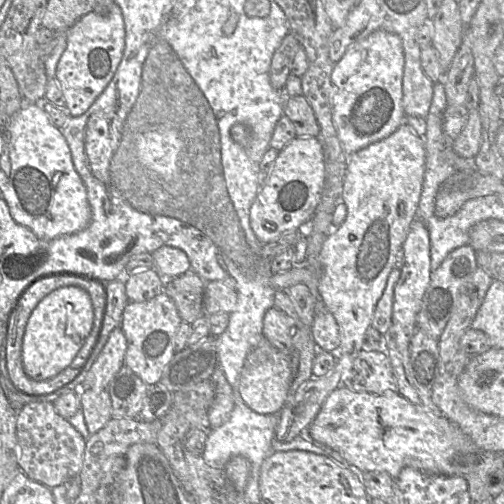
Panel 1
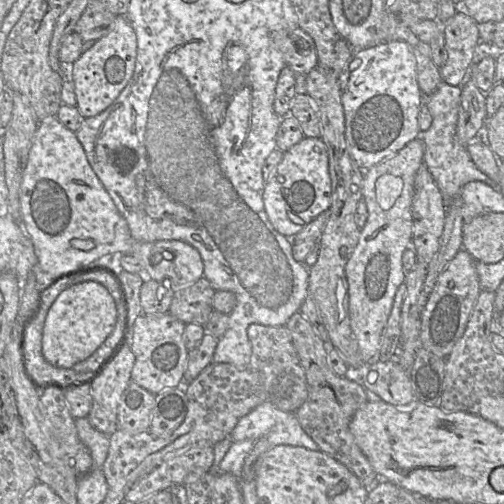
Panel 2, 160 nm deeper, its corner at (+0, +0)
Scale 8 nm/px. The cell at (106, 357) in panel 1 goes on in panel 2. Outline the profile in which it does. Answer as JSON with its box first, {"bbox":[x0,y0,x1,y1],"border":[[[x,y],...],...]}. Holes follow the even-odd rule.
{"bbox":[87,345,135,436],"border":[[[125,345],[92,382],[92,406],[87,416],[91,425],[110,436],[118,429],[117,409],[122,393],[131,381],[135,356]]]}

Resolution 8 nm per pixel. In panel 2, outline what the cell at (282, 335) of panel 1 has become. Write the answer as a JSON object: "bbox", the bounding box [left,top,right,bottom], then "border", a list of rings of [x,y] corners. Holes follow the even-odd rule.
{"bbox":[286,312,381,491],"border":[[[295,312],[286,322],[300,364],[306,375],[308,396],[295,412],[306,434],[326,453],[347,467],[371,491],[381,479],[368,459],[356,444],[349,430],[349,423],[355,412],[368,400],[366,390],[358,382],[337,376],[327,364],[327,351],[311,323],[300,313]]]}

